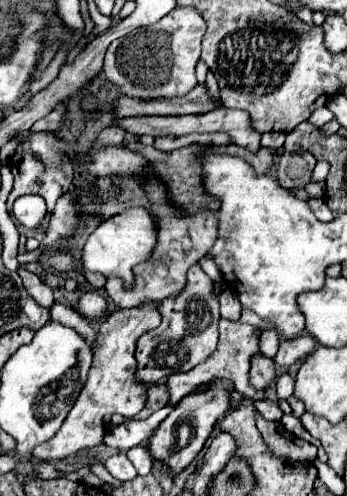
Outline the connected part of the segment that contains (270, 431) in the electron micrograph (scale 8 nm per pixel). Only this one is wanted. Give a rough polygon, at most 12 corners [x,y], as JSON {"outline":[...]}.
{"outline":[[256,414],[256,426],[276,456],[312,462],[316,446]]}

